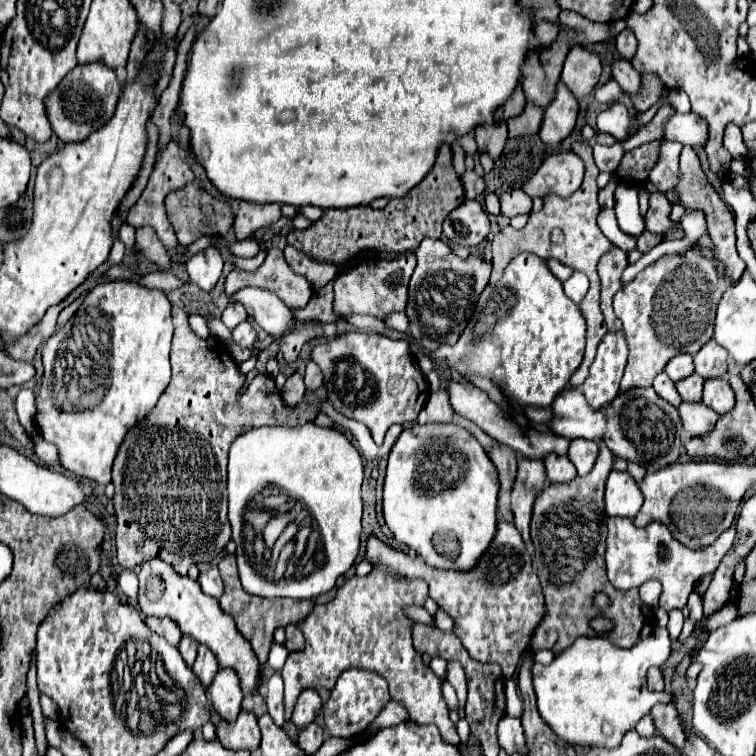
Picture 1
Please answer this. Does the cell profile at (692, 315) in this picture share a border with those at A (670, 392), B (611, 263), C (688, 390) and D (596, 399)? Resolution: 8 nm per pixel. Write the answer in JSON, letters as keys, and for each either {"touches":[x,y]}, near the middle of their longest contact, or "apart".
{"A":{"touches":[655,377]},"B":{"touches":[612,298]},"C":"apart","D":{"touches":[626,359]}}

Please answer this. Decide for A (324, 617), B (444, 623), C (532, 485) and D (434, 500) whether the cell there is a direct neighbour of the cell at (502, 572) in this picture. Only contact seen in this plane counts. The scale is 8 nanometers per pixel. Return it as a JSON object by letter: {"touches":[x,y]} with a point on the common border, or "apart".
{"A":{"touches":[404,577]},"B":{"touches":[451,617]},"C":{"touches":[520,534]},"D":{"touches":[459,568]}}

